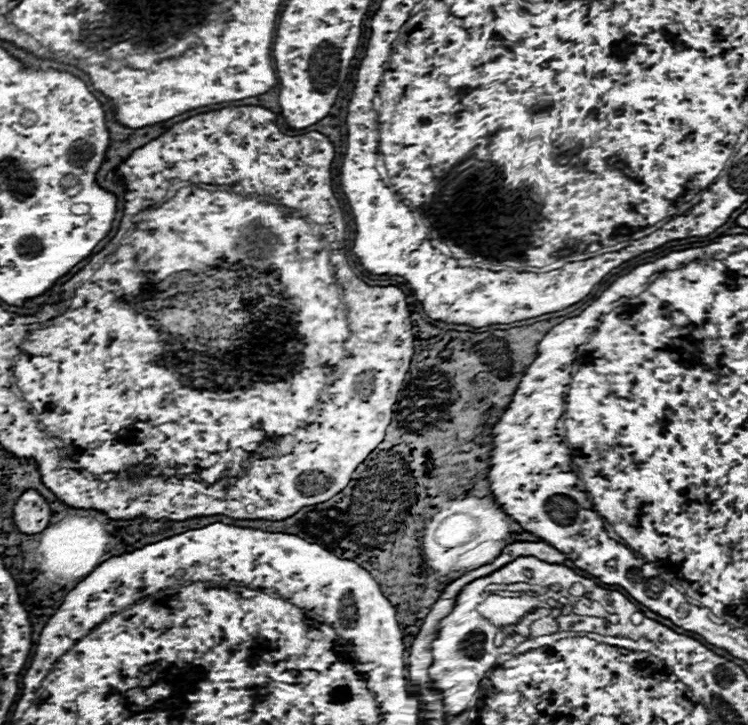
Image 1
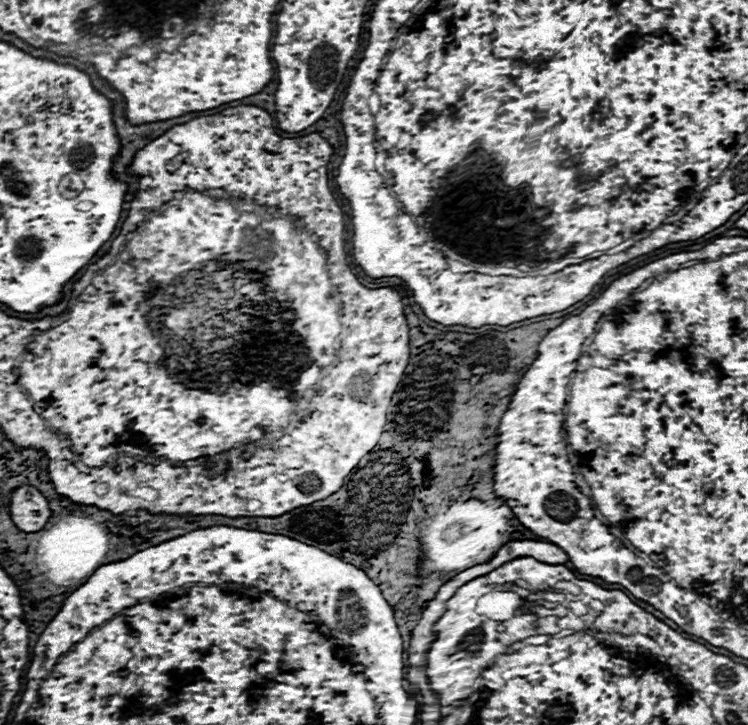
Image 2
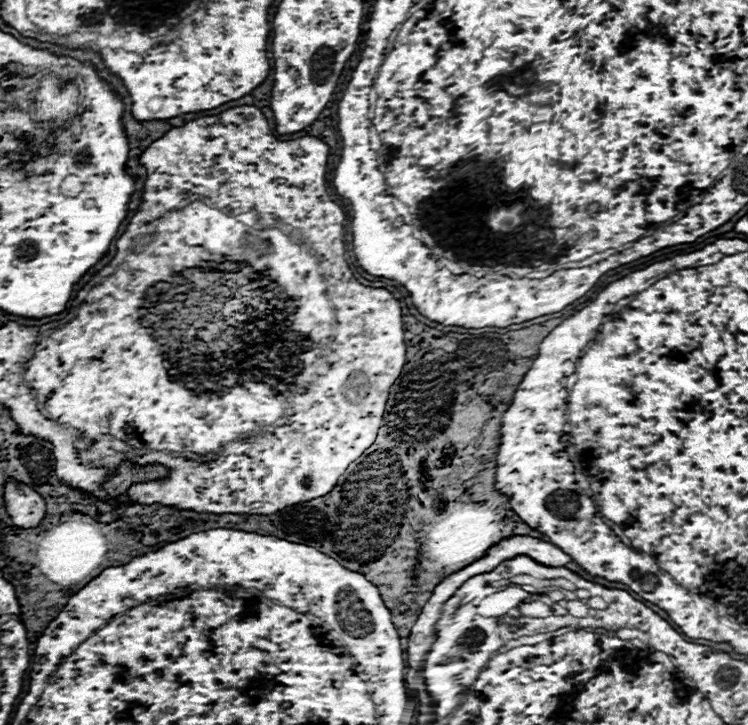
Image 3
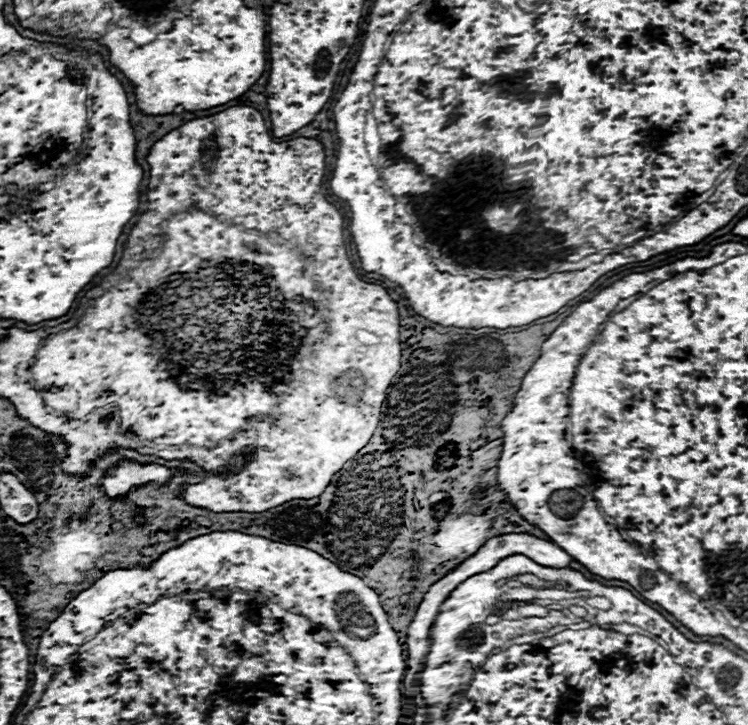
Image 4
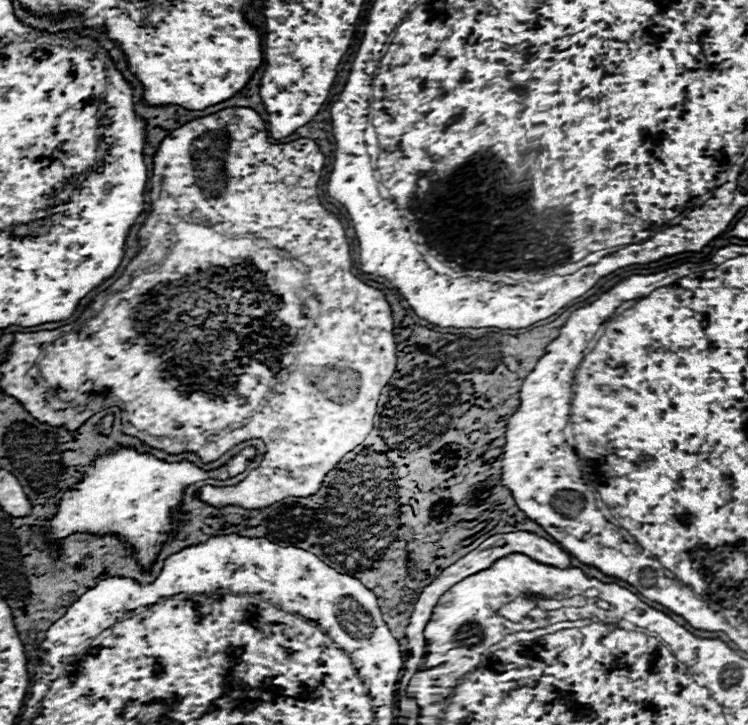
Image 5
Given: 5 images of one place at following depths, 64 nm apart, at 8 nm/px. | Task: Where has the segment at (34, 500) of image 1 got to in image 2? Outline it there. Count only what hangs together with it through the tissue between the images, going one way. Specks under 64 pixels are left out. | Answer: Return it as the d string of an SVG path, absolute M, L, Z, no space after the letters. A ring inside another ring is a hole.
M20 486L12 494L10 516L18 530L22 532L38 532L46 526L50 518L48 500L32 486Z

